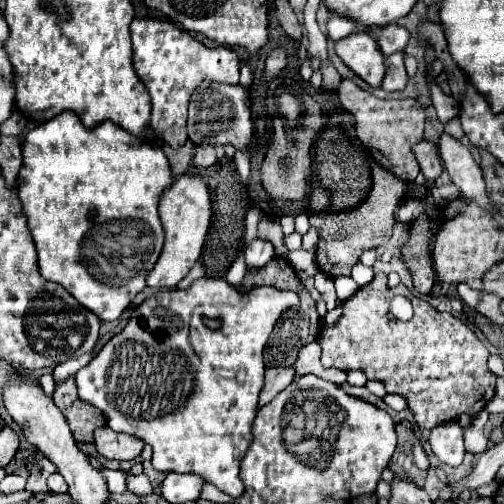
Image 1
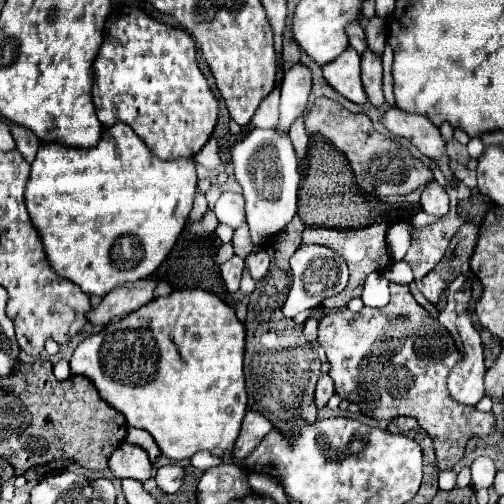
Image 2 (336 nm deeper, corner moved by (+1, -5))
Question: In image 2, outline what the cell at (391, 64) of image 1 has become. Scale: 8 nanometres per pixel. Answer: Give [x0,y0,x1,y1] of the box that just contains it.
[361,48,385,106]

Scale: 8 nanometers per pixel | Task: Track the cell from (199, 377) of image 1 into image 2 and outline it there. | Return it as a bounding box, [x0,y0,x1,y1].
[71,288,247,462]

